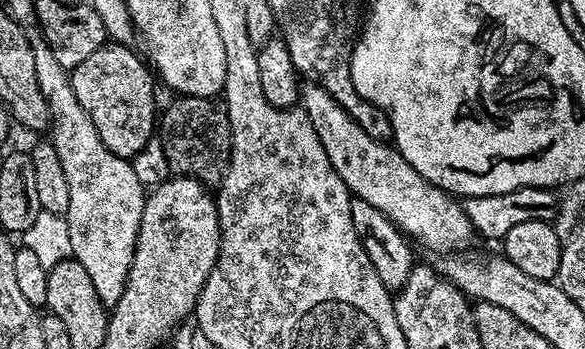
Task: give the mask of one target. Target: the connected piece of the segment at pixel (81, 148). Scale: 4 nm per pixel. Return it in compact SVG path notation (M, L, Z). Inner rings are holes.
M34 38L32 44L39 89L49 102L51 142L55 153L59 153L59 161L63 161L67 185L71 189L71 202L63 216L71 237L71 255L87 269L95 293L99 293L99 301L103 301L106 309L111 309L119 297L123 297L127 285L147 187L135 177L130 160L111 153L111 149L103 145L99 129L95 129L87 109L83 109L79 97L75 97L70 72L55 61L55 53L51 53L44 39Z

